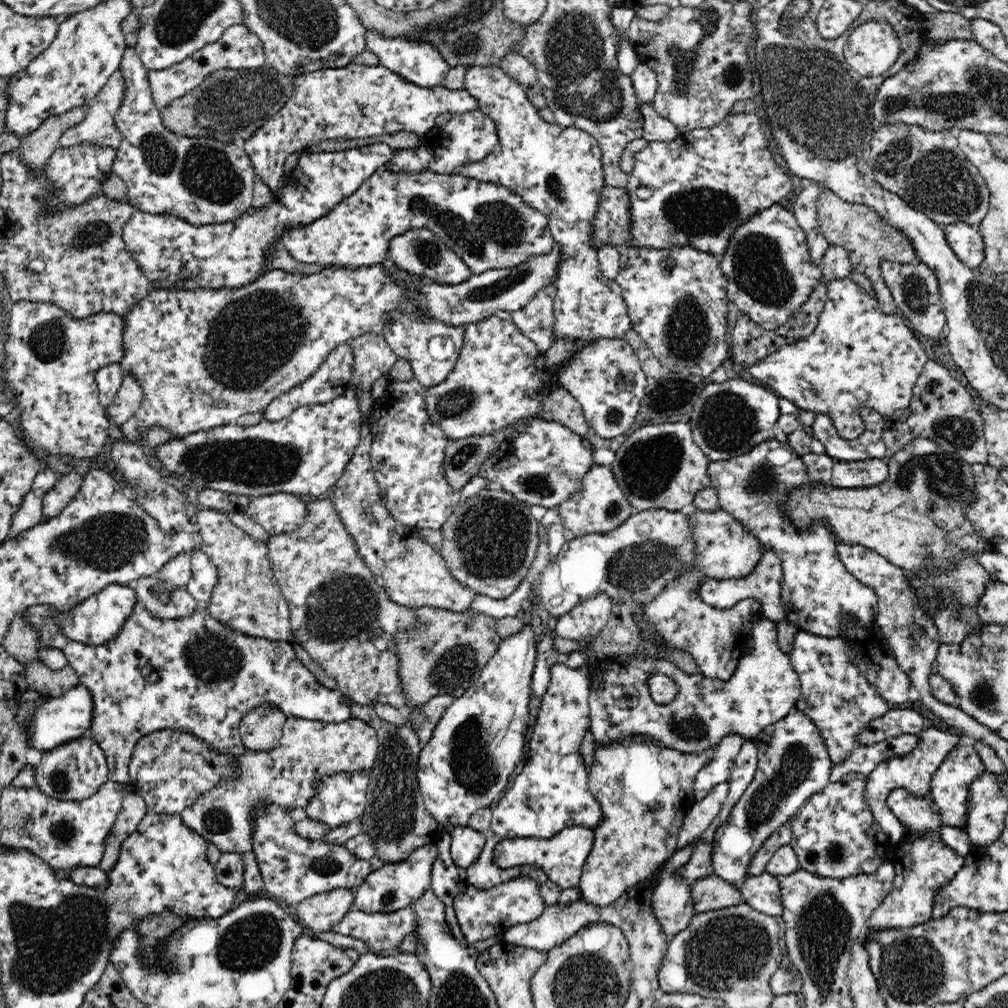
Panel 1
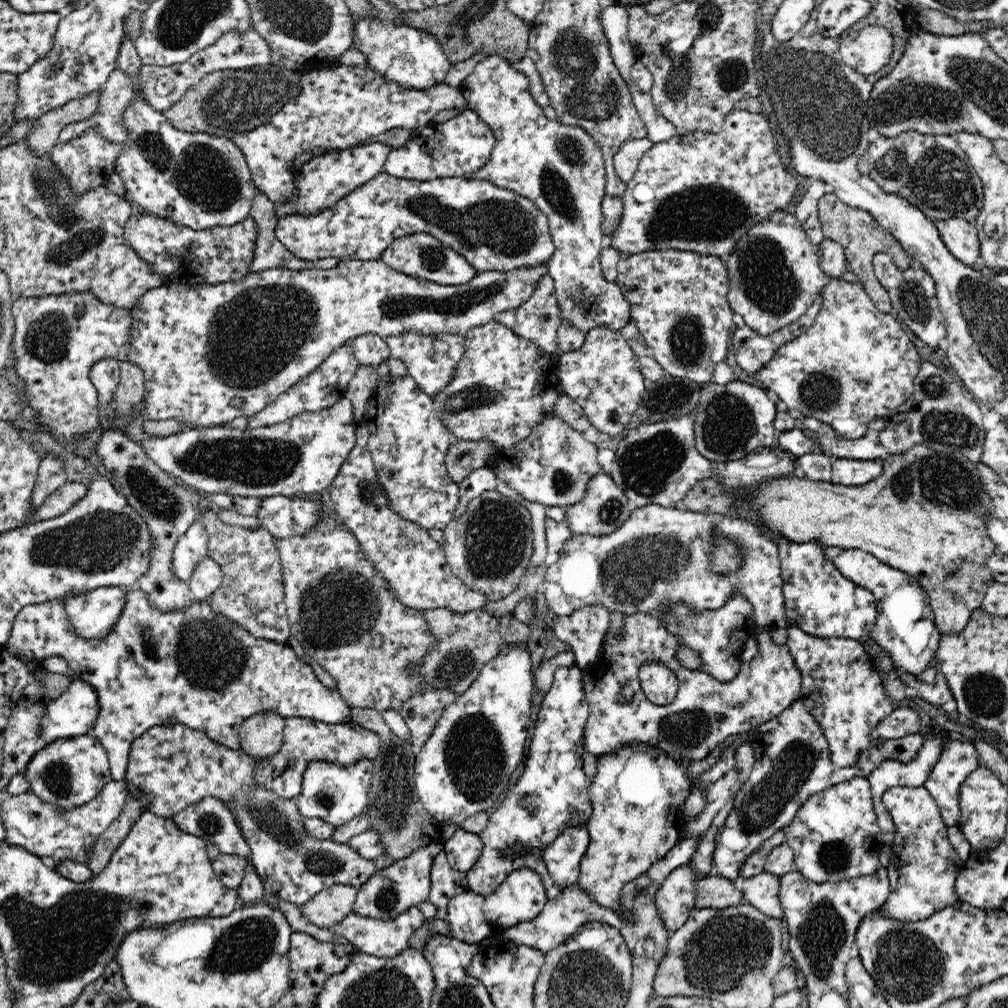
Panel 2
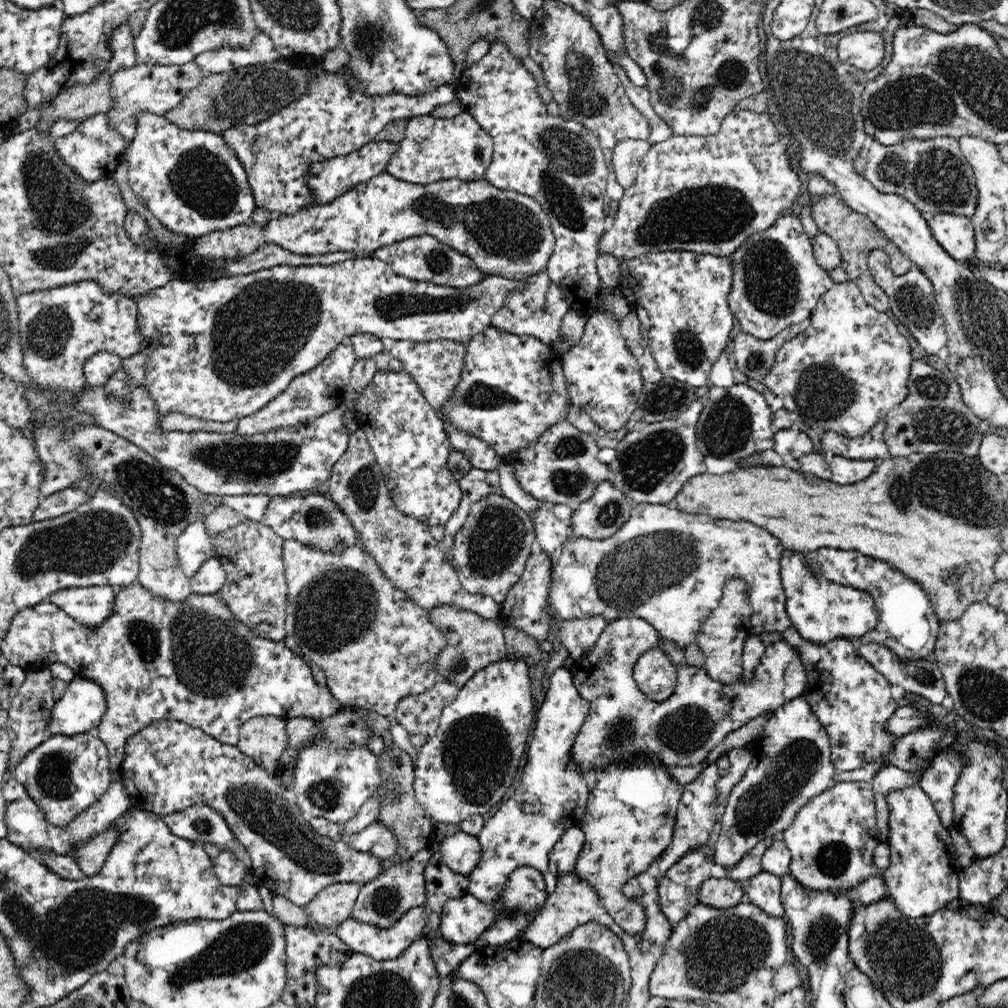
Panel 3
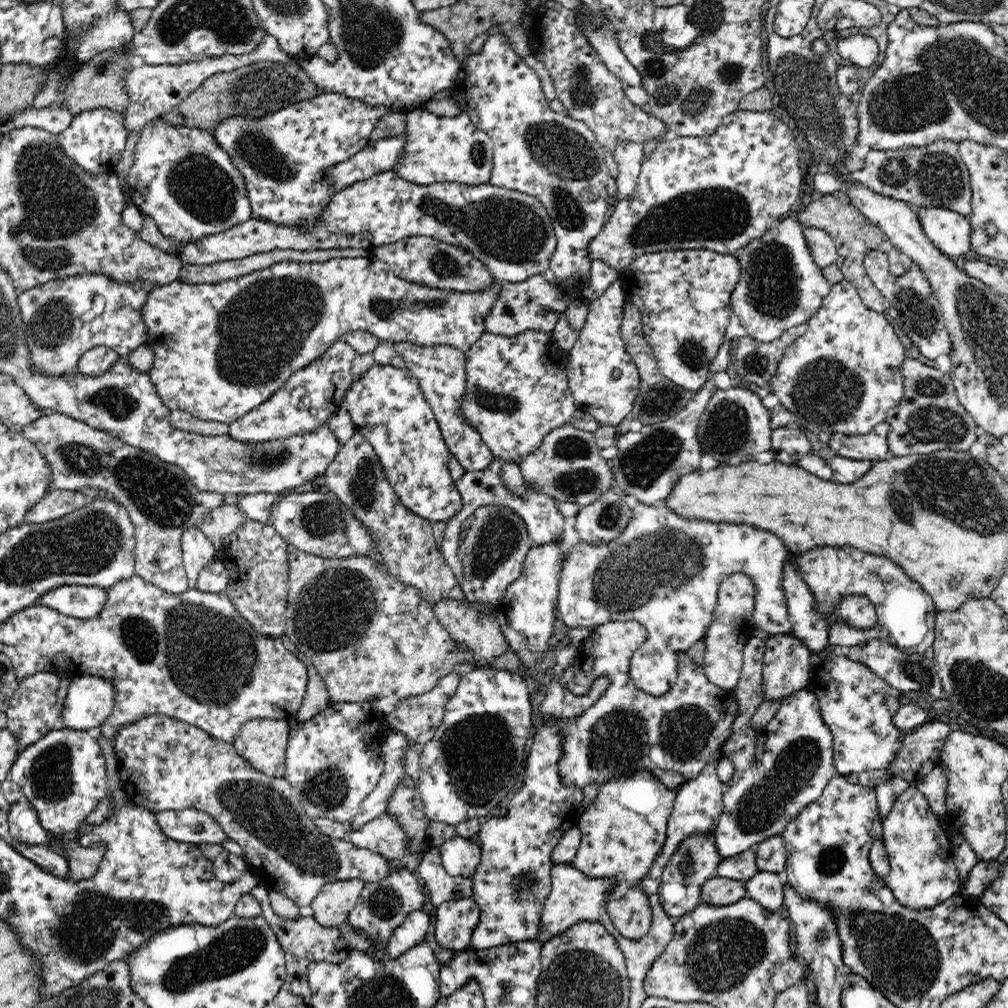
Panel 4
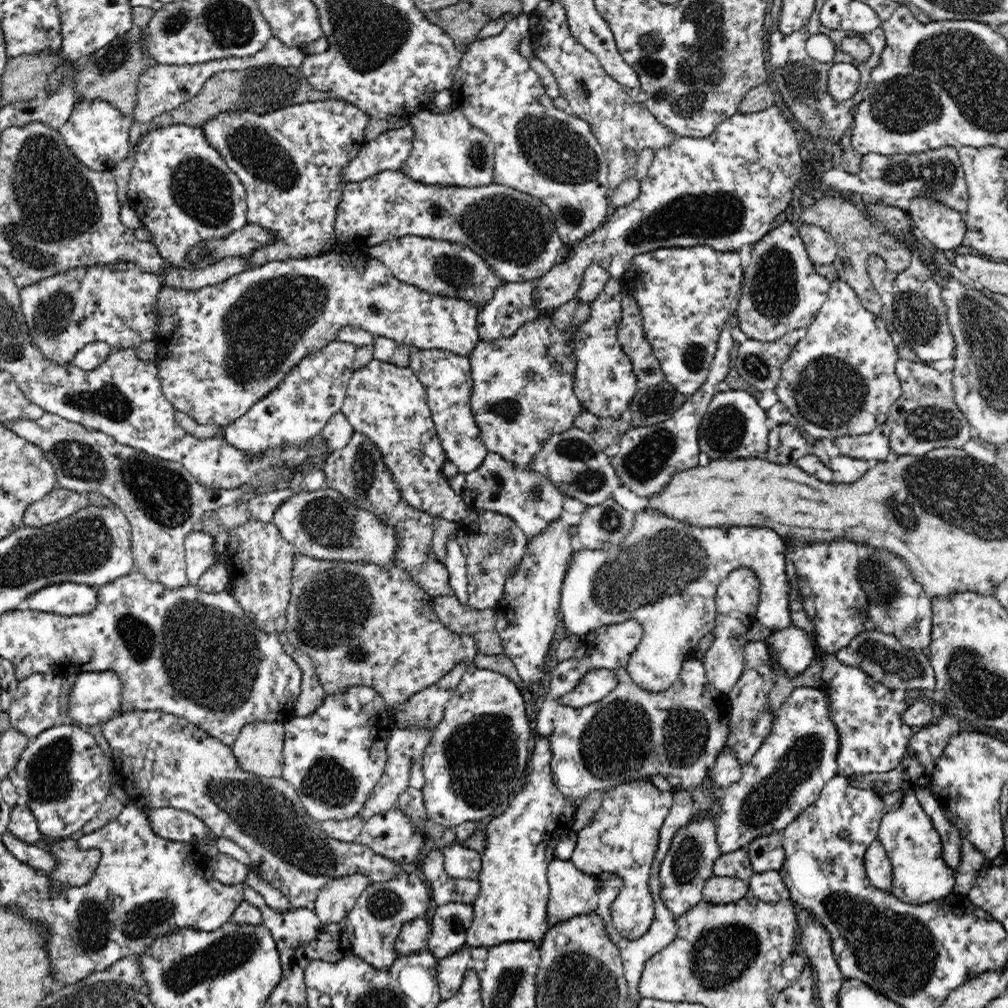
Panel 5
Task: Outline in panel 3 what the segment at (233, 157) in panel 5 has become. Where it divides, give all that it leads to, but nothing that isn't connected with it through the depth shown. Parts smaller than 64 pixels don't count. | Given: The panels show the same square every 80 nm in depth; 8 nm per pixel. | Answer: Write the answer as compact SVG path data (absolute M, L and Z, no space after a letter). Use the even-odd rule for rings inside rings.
M322 72L320 76L309 74L309 80L308 95L301 96L262 122L231 125L220 134L226 145L237 154L238 161L242 163L242 167L246 171L248 185L252 189L256 208L260 207L264 211L278 213L278 217L282 215L294 216L295 212L317 205L315 194L313 194L308 182L309 170L313 164L352 154L352 152L356 152L362 146L375 140L377 134L388 122L400 120L400 118L407 121L414 116L420 116L420 114L431 114L436 106L448 104L448 102L456 100L457 97L455 85L450 85L440 86L440 88L422 96L408 97L402 93L394 93L372 98L360 93L360 91L352 91L347 86L347 74L345 72L340 72L340 74Z

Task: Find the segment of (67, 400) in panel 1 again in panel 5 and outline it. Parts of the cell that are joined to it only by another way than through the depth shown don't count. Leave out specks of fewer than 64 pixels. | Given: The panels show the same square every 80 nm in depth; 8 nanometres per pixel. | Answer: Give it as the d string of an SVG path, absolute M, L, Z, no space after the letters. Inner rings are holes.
M120 260L120 262L116 262L116 264L90 264L90 266L68 268L68 270L64 272L39 280L37 284L32 284L31 286L20 289L19 295L21 298L21 309L25 316L30 338L33 340L33 343L42 351L42 354L52 362L55 362L56 364L66 364L66 362L72 362L74 354L76 354L82 346L86 346L88 342L94 342L94 340L106 342L111 348L115 348L116 350L120 350L120 348L128 348L128 346L137 347L141 342L154 340L159 329L159 306L157 306L157 302L162 289L163 284L161 284L158 275L144 272L131 260Z

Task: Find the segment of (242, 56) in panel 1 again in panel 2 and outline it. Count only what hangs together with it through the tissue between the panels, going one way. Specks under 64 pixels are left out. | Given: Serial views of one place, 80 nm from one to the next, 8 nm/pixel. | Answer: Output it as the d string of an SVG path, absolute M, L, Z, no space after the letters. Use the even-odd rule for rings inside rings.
M252 29L244 36L237 34L236 31L230 31L222 36L217 44L196 52L182 64L170 66L142 64L138 75L130 75L130 73L116 68L110 74L101 91L101 101L96 116L92 116L88 121L64 124L62 130L58 132L58 138L60 141L73 140L74 137L80 136L86 128L97 125L97 131L101 132L101 135L105 136L105 138L108 138L108 141L127 144L130 138L129 127L125 125L125 114L136 99L144 99L152 109L163 113L167 108L176 104L184 96L184 93L198 84L204 76L222 70L239 70L252 66L264 66L273 62L271 54L270 45L266 43L266 39Z

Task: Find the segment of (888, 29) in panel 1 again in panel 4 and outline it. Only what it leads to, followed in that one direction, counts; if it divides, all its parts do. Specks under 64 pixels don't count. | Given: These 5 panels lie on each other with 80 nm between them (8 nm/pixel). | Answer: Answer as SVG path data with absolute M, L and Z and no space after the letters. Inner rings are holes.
M860 34L840 39L837 49L840 57L848 60L851 65L862 68L872 66L879 53L876 40Z

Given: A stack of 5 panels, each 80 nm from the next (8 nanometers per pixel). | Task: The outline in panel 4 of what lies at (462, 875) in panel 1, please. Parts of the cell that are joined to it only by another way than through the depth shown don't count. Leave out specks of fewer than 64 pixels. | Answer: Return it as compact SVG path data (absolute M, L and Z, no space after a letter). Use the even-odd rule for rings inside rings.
M430 846L419 862L420 880L430 904L439 907L449 900L472 898L474 881L470 877L450 876L443 867L439 847Z

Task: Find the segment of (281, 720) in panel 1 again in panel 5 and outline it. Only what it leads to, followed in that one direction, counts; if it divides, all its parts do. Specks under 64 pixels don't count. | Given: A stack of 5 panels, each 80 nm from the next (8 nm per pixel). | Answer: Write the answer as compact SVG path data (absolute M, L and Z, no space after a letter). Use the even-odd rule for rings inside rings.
M256 721L242 728L231 747L243 772L281 778L284 765L283 742L283 723Z

